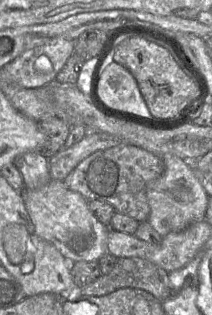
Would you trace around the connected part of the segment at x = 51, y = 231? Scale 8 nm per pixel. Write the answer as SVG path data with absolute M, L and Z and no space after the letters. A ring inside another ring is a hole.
M51 179L45 186L21 192L25 207L34 224L35 234L55 246L70 262L99 261L108 253L110 227L102 224L92 213L88 200L67 188L63 181Z

